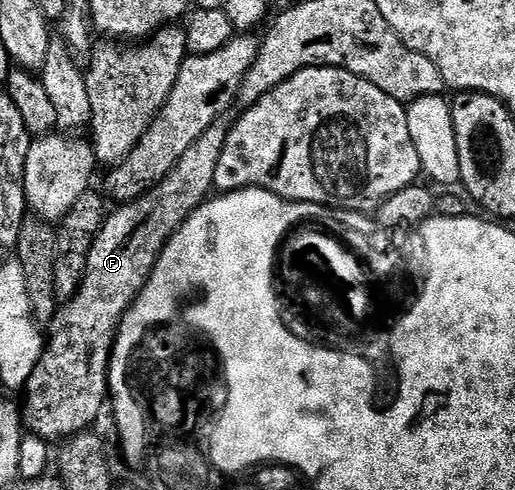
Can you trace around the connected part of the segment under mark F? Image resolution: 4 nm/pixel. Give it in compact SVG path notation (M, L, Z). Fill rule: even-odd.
M221 120L214 123L210 128L206 128L206 132L202 132L202 136L198 136L198 140L194 140L194 144L190 144L190 148L186 148L186 156L182 156L182 160L178 160L178 164L170 171L158 185L153 186L151 190L146 191L141 198L136 198L132 202L126 202L115 207L116 211L109 213L104 220L104 227L98 232L98 236L94 240L94 244L90 248L90 256L86 260L86 272L81 280L78 289L71 295L68 302L59 307L56 315L52 318L50 325L46 330L46 349L40 353L38 364L34 368L34 372L30 372L30 380L25 384L22 397L24 397L24 406L22 402L22 421L26 427L28 434L36 434L40 438L44 438L50 444L59 443L61 440L75 438L78 434L83 434L96 422L96 417L104 410L104 401L108 398L108 365L112 362L112 346L117 345L116 333L120 327L120 321L124 319L127 310L136 303L144 286L148 285L148 277L154 272L158 256L164 251L164 245L172 239L174 232L188 217L194 213L204 202L208 201L214 190L214 171L218 168L218 159L222 156L222 148L226 144L226 136L228 135L230 126L227 121Z

